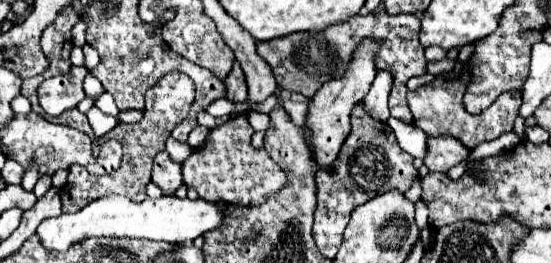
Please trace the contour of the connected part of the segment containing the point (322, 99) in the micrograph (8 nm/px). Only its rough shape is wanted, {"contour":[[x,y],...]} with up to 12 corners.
{"contour":[[365,40],[343,78],[311,98],[313,158],[329,168],[355,104],[377,74],[379,42]]}

